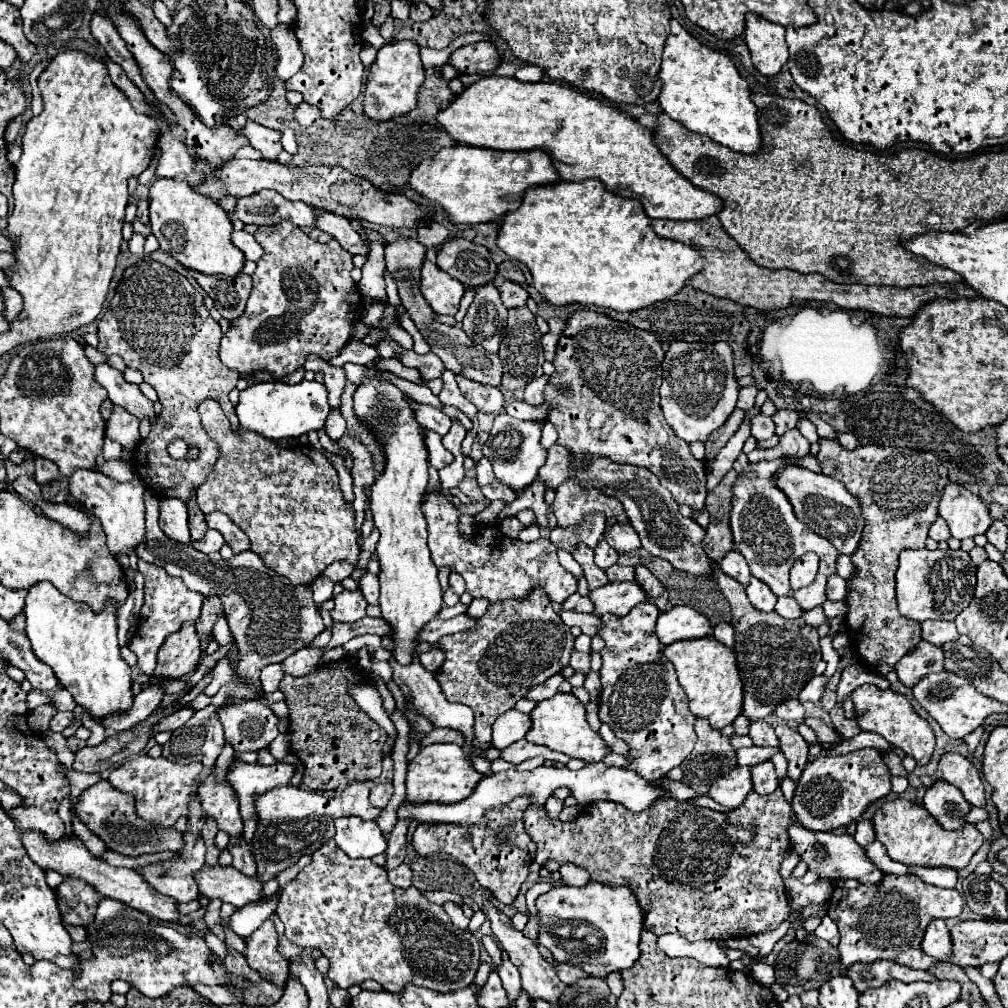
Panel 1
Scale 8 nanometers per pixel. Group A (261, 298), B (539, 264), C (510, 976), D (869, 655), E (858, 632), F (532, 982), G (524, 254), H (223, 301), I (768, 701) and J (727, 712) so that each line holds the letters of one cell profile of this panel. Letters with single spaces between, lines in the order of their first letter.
A
B G
C
D E
F
H
I
J

